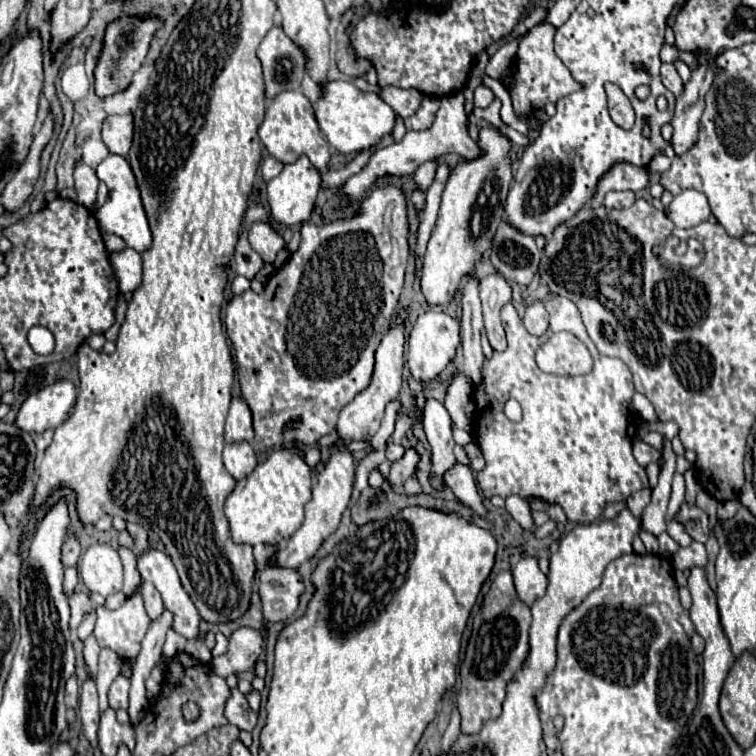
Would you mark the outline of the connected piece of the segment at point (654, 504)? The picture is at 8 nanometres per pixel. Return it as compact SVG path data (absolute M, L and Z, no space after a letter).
M665 441L663 459L665 459L665 463L659 473L659 483L653 489L651 503L645 507L645 511L641 515L641 531L653 533L653 535L661 535L667 529L665 513L667 513L667 503L669 503L669 495L671 495L671 479L675 473L675 453L673 453L669 441Z

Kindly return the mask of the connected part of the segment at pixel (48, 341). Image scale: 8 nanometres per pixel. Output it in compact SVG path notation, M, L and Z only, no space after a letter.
M37 327L37 329L31 329L31 331L29 331L29 345L33 347L35 353L39 353L39 355L49 355L49 353L53 353L55 341L53 341L53 335L51 335L49 329Z

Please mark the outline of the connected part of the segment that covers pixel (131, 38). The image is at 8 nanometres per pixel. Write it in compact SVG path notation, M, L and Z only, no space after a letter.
M123 17L119 21L113 21L107 27L105 47L101 51L101 59L95 69L95 91L99 97L109 97L109 95L125 89L131 83L133 73L139 71L139 67L149 51L149 41L151 41L153 33L159 27L161 27L159 19L139 19L139 17Z

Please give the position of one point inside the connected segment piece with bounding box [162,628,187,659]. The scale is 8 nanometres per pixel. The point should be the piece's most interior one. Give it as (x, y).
(174, 643)

